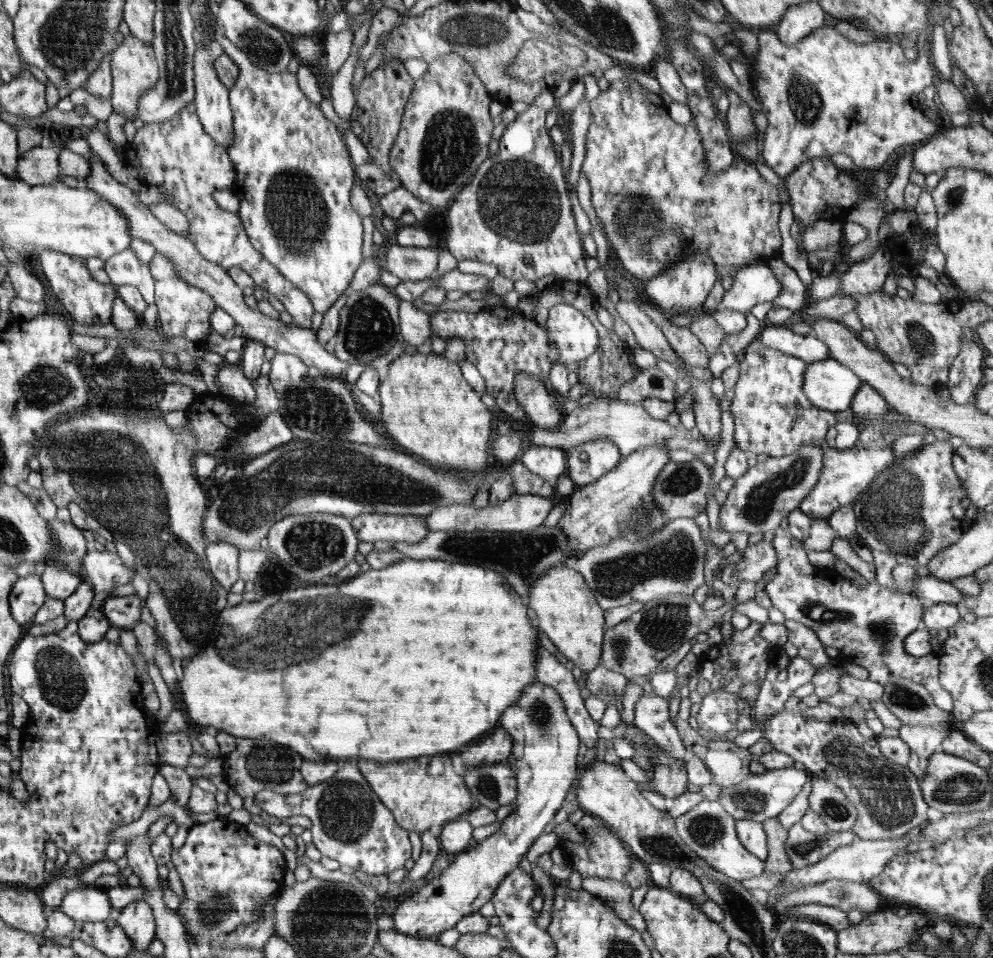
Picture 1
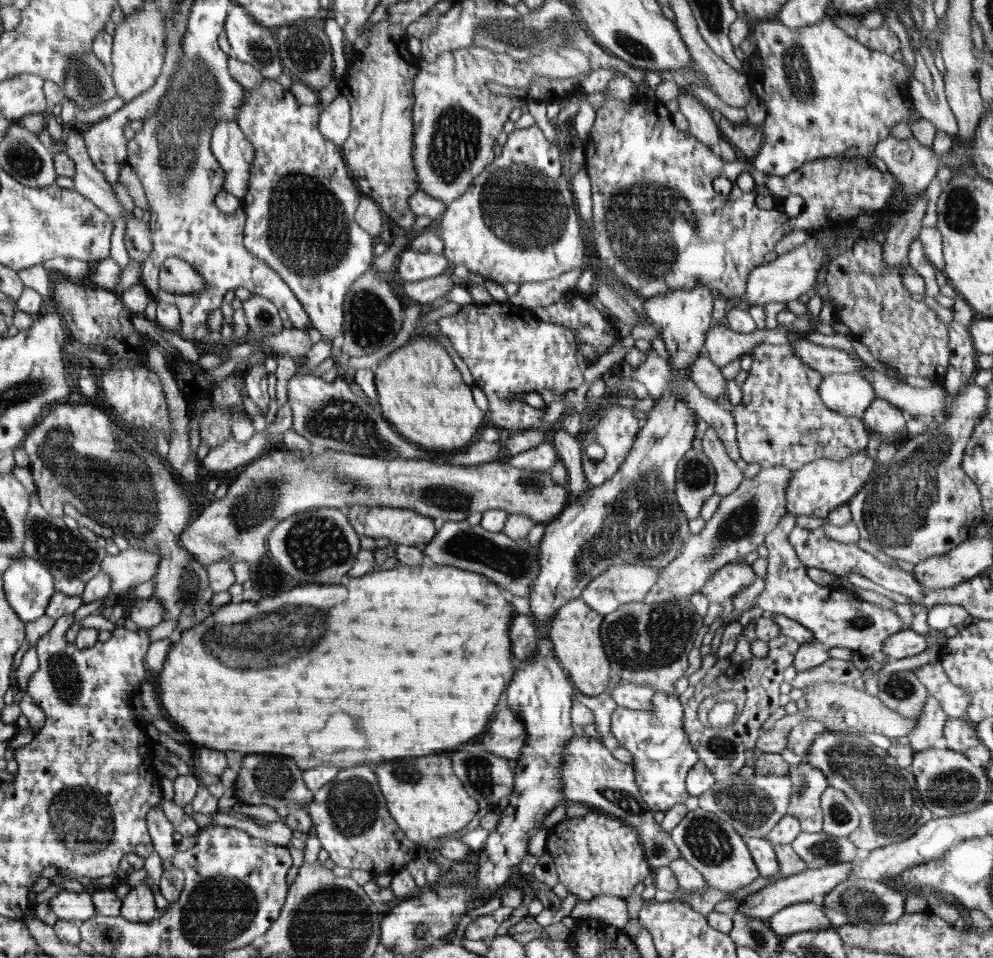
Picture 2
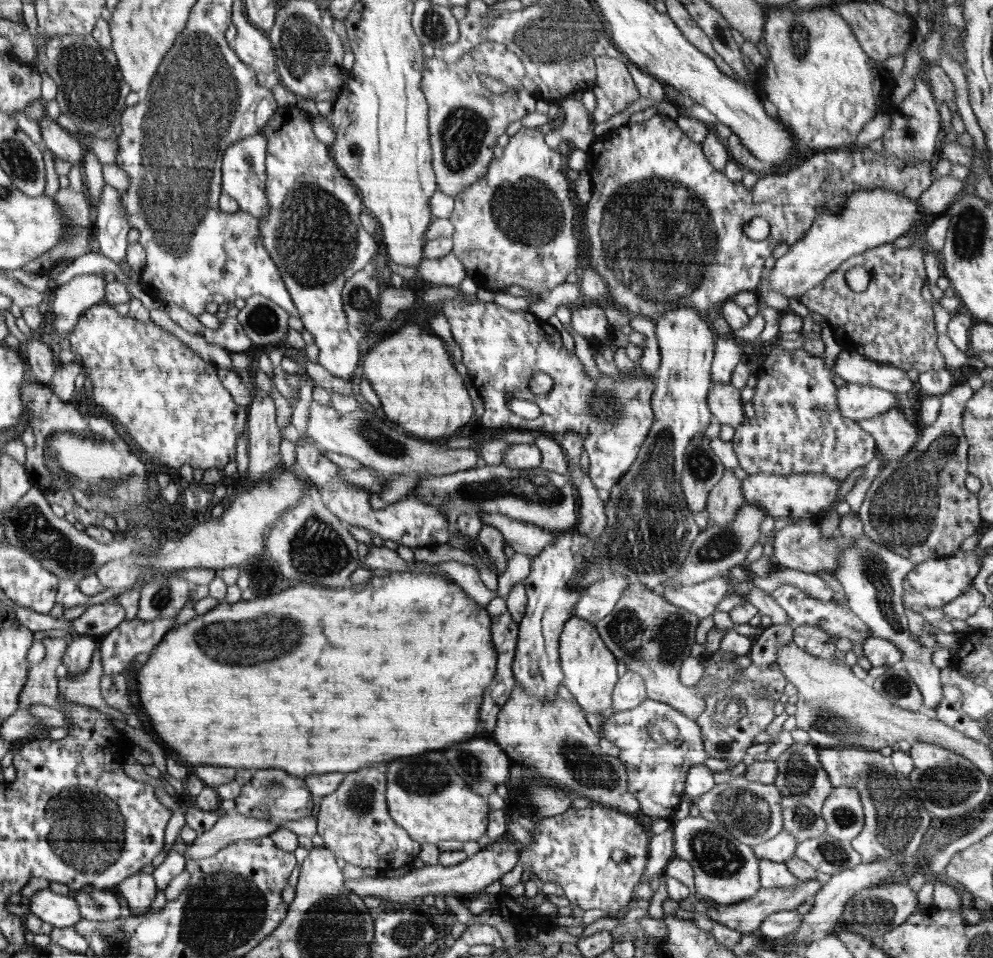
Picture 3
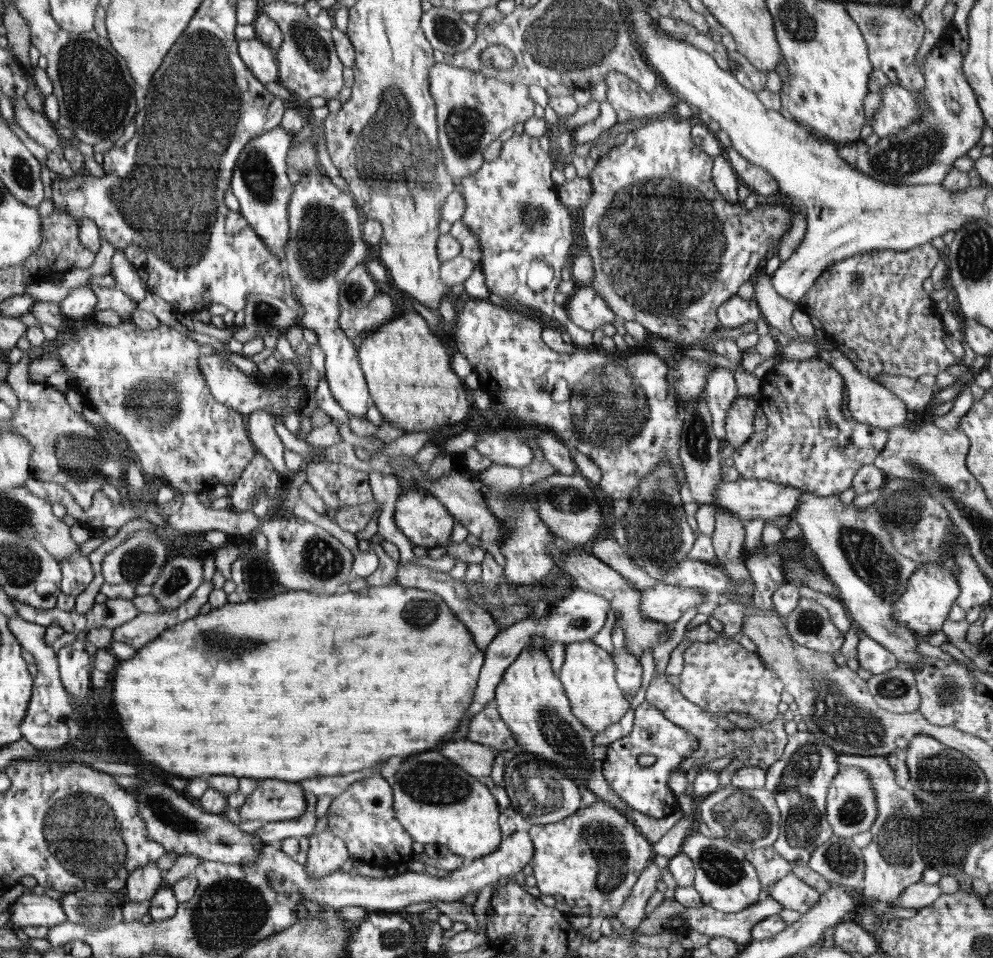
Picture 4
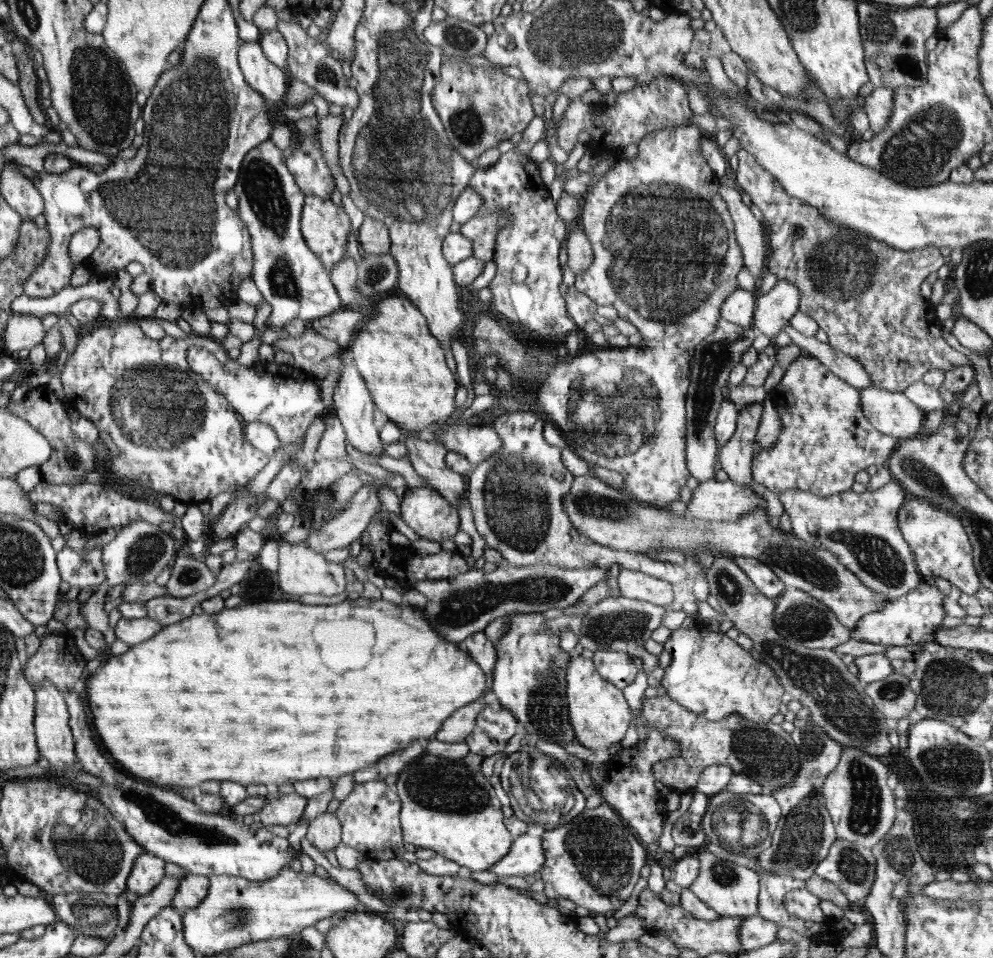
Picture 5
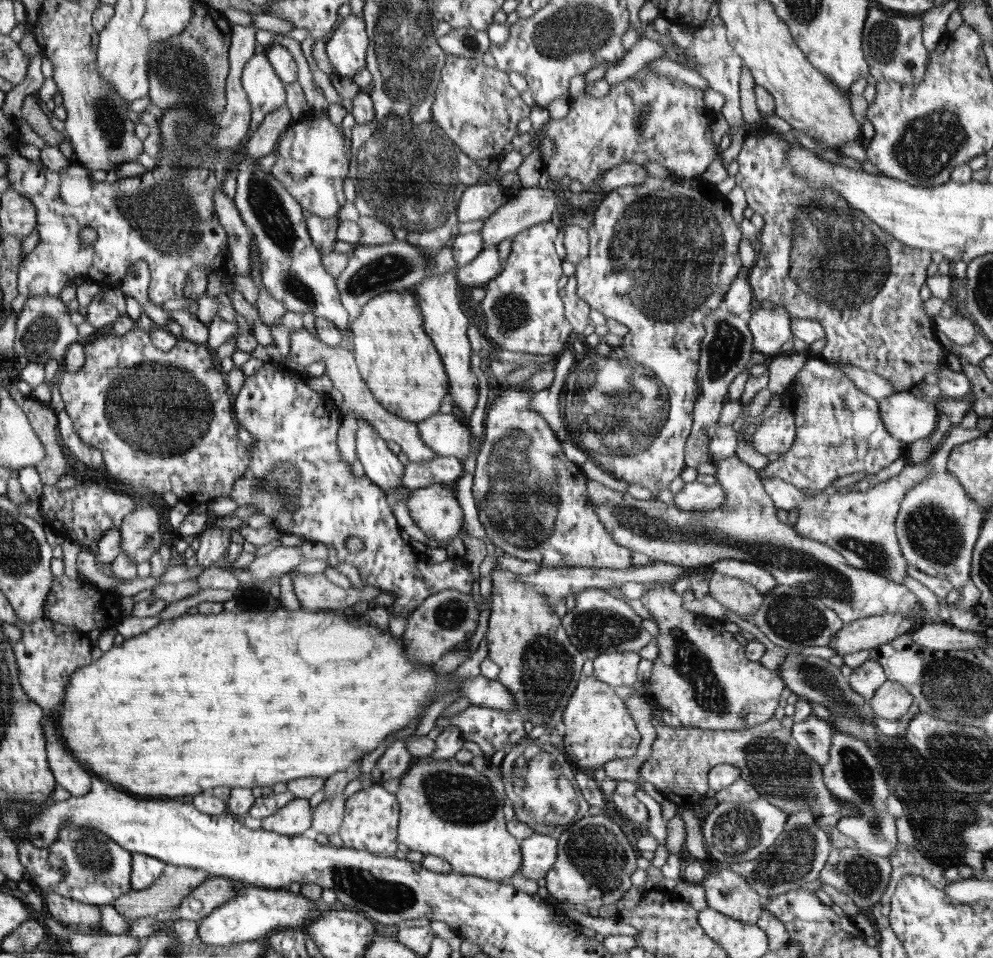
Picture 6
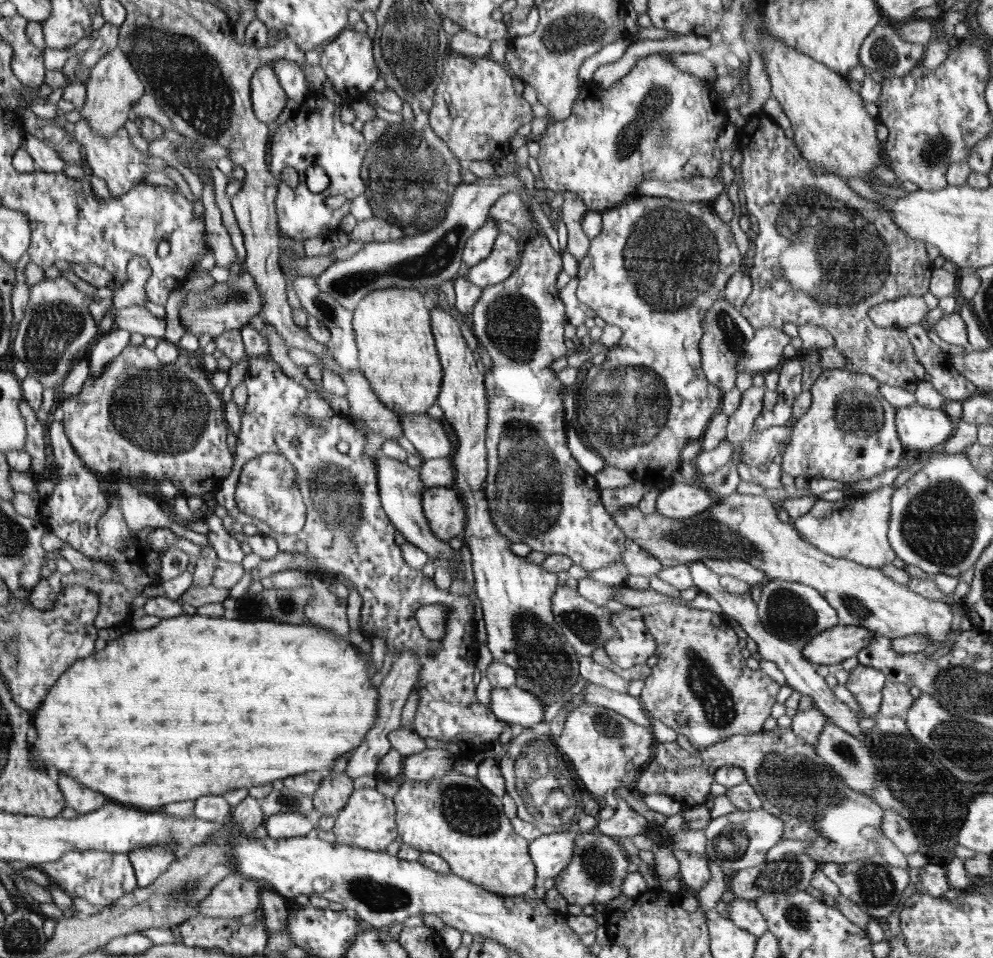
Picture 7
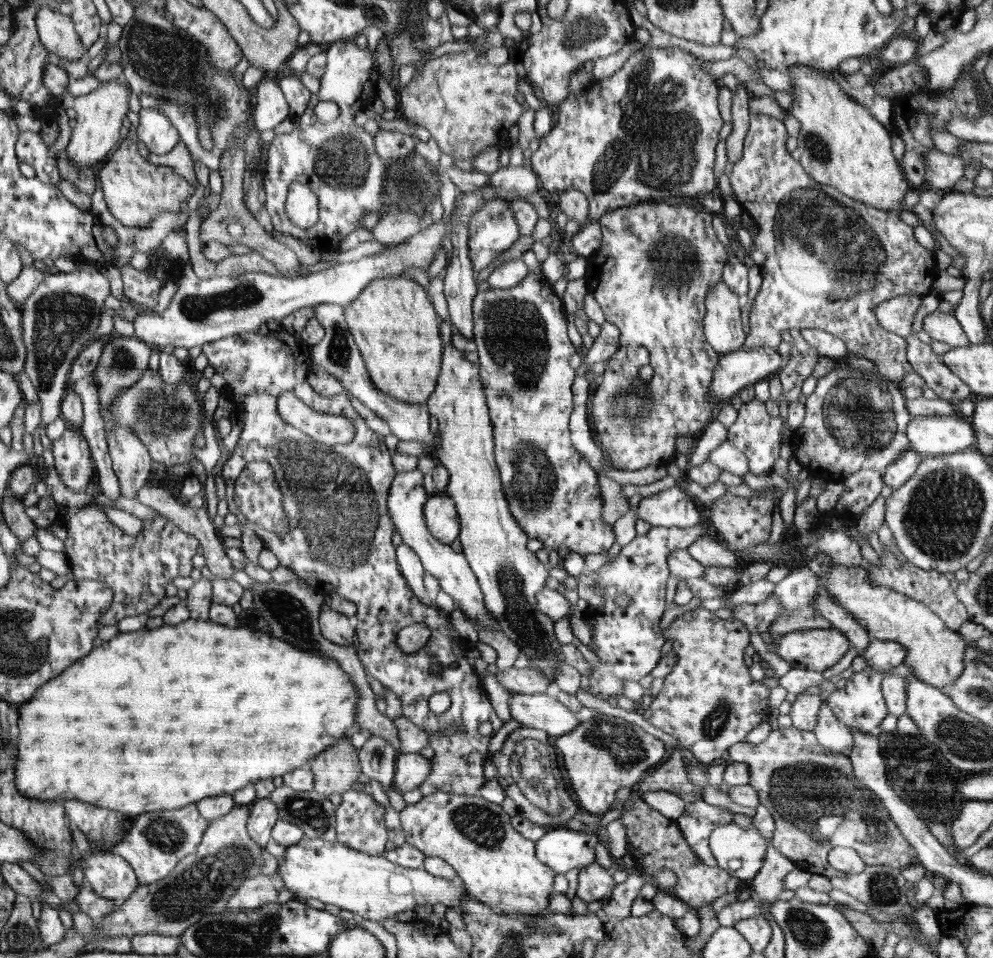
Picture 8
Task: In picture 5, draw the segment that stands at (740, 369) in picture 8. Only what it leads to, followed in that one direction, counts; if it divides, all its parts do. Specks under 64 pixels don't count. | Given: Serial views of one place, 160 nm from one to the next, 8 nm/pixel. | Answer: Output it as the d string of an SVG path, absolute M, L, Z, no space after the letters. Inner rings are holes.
M778 279L775 286L771 288L768 294L757 298L756 309L754 313L753 329L757 328L768 336L771 342L779 332L782 332L784 326L799 311L800 290L795 287L788 279Z

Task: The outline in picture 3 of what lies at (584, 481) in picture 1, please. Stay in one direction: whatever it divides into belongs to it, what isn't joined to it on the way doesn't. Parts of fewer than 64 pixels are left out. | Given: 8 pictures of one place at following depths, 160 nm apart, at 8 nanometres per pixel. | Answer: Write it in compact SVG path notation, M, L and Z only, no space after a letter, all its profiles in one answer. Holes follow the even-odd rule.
M446 299L442 302L442 312L445 314L445 317L448 319L448 322L451 326L451 333L455 343L460 347L462 351L462 358L464 366L467 368L467 372L471 378L471 382L473 386L476 387L477 393L482 398L484 403L484 413L482 415L481 427L488 428L502 428L505 431L509 431L512 429L522 429L522 430L544 430L546 432L558 432L558 434L565 434L567 430L573 430L577 432L579 438L584 440L583 448L586 449L586 452L589 456L589 477L592 479L593 485L599 489L599 496L603 498L606 502L609 497L611 488L620 480L620 477L628 472L630 465L636 460L637 452L643 443L643 440L646 438L652 423L654 422L654 413L651 405L651 396L654 392L655 384L651 381L650 378L646 374L638 372L637 374L621 374L620 381L614 381L610 375L602 374L599 380L592 380L588 373L586 372L584 364L580 362L580 359L575 355L575 353L571 353L568 351L564 345L562 345L562 338L560 337L560 331L556 328L552 327L550 323L547 321L540 320L535 314L532 314L529 310L526 311L511 311L510 309L500 307L498 304L493 302L484 303L482 301L478 301L474 304L469 302L463 302L453 299ZM536 372L540 372L542 374L548 374L552 380L554 380L552 385L552 390L545 394L544 396L535 395L530 388L528 388L528 382L530 382L530 376L534 376ZM509 392L512 394L511 399L506 399L504 394ZM513 398L517 398L520 400L528 400L530 402L535 402L540 407L540 416L535 419L526 419L522 416L518 416L515 413L512 413L506 404L511 401Z

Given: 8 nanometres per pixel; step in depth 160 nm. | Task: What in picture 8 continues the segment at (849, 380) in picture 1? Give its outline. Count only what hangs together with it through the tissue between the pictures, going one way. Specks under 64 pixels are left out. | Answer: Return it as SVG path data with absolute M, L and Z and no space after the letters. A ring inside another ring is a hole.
M961 416L911 417L906 436L910 449L932 456L973 450L977 441L976 430Z

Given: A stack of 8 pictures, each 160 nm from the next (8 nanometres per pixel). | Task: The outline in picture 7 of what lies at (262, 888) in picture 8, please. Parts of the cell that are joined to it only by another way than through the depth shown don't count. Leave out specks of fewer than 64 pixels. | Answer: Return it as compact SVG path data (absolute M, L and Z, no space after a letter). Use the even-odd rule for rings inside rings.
M234 873L220 880L197 906L197 914L210 918L254 917L260 909L261 883Z

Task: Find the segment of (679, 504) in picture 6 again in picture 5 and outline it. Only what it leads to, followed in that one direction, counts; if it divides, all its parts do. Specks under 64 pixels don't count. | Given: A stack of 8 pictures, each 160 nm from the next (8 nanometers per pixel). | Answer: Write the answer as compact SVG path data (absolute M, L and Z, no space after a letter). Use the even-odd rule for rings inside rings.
M714 478L700 482L692 491L688 512L694 519L726 523L738 521L764 502L760 494L730 478L725 481Z

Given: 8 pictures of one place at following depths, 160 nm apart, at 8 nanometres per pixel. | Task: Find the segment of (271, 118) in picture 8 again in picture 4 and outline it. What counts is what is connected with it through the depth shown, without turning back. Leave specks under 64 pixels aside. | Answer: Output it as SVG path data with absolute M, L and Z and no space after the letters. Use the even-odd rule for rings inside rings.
M259 39L242 40L240 43L241 60L253 72L261 84L278 81L278 68L272 49Z

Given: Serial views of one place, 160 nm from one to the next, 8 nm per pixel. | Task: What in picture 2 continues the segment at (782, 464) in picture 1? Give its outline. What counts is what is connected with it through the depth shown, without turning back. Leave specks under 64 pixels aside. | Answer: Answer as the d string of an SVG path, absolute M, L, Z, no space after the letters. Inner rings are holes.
M783 466L761 468L754 478L744 477L734 492L722 497L718 510L706 522L704 530L700 534L691 535L680 555L661 570L661 576L643 601L652 604L666 600L688 600L726 564L736 563L749 552L756 551L780 523L782 516L787 514L786 490L792 477L793 470Z

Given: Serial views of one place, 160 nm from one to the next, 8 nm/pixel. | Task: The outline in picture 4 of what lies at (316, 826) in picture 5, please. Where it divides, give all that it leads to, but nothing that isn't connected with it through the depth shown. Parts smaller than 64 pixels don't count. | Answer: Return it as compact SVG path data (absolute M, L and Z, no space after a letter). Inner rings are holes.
M325 829L318 835L311 834L309 837L309 850L307 851L307 861L305 862L305 871L313 878L322 878L328 876L340 869L344 862L349 860L349 851L344 841Z

